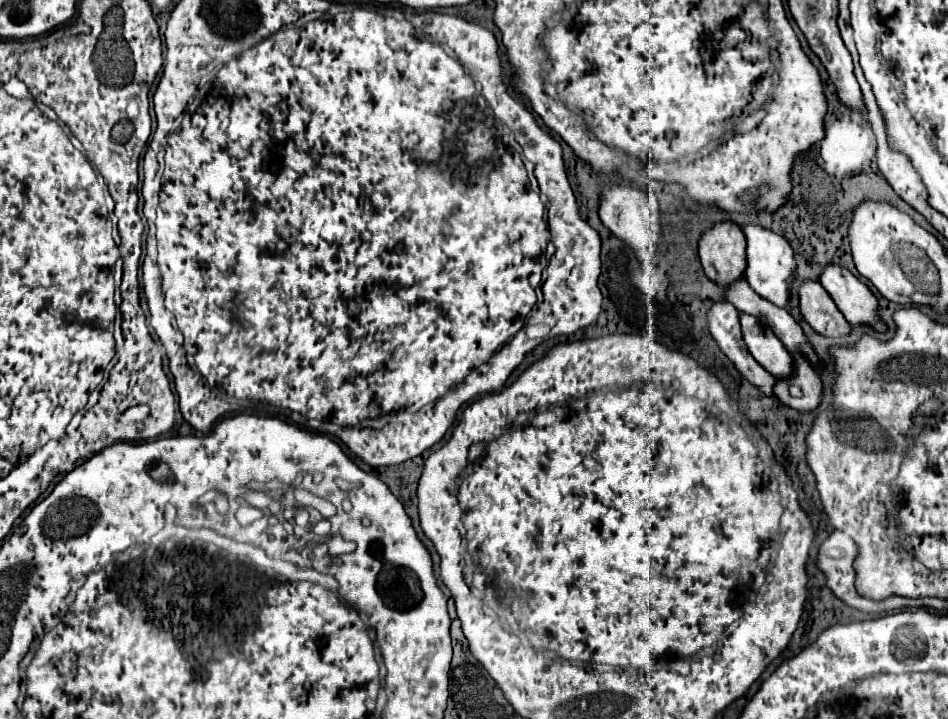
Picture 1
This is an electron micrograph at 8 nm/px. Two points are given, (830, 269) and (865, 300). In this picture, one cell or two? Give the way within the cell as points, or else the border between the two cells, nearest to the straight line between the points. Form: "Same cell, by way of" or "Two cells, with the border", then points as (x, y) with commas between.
Same cell, by way of (849, 298)

